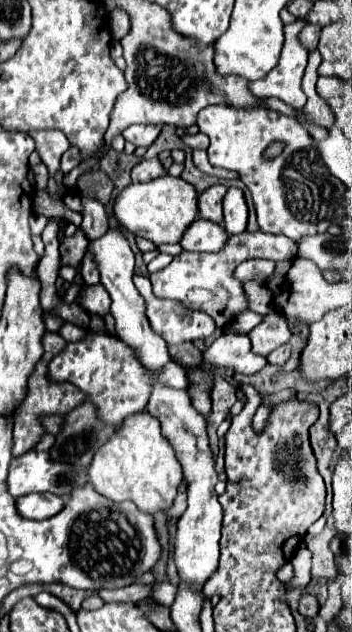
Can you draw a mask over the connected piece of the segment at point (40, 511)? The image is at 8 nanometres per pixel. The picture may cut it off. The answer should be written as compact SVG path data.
M53 493L25 495L17 499L17 509L25 519L49 519L65 507L65 499Z

